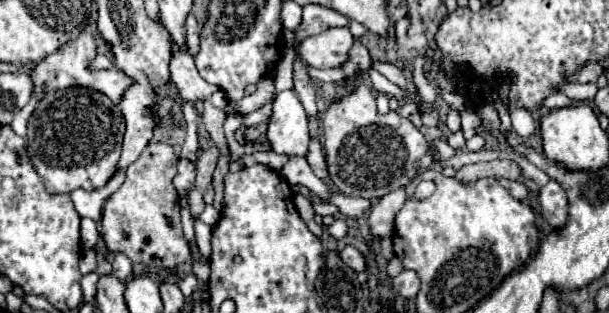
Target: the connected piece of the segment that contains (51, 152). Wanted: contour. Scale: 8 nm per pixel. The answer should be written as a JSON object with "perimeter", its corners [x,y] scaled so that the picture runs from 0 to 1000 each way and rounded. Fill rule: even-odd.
{"perimeter":[[[107,281],[77,300],[44,390],[44,486],[54,537],[71,569],[80,620],[110,620],[126,601],[169,601],[189,556],[205,377],[166,294],[146,281]]]}

